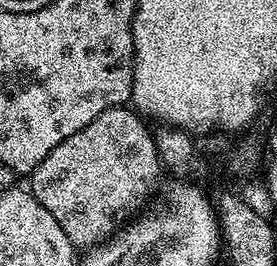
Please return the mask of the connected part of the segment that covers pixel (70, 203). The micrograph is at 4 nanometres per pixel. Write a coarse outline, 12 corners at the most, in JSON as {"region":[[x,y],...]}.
{"region":[[110,108],[30,173],[90,250],[155,188],[152,129]]}

